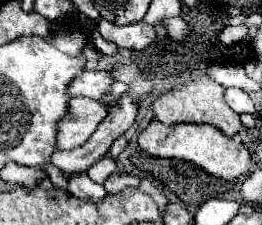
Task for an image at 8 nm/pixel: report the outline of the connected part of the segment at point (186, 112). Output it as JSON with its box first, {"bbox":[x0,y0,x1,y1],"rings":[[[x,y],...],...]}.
{"bbox":[152,79,242,137],"rings":[[[194,79],[182,87],[178,87],[172,93],[160,95],[152,101],[152,111],[154,117],[158,121],[162,121],[164,125],[176,125],[176,123],[208,123],[214,125],[216,129],[220,129],[224,135],[232,137],[240,131],[242,123],[240,123],[240,115],[236,111],[232,111],[228,107],[228,103],[224,101],[224,87],[220,87],[218,83],[210,81],[210,79]]]}

